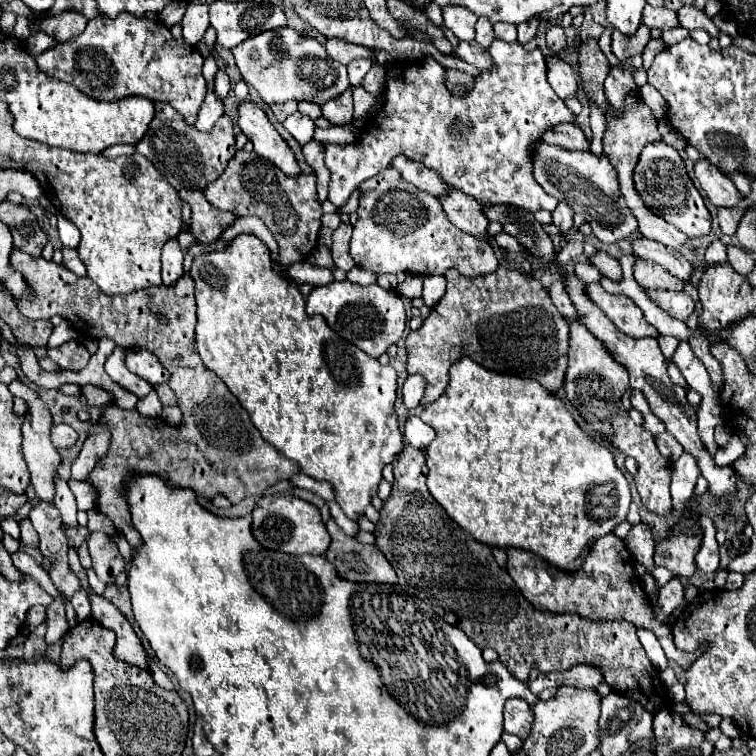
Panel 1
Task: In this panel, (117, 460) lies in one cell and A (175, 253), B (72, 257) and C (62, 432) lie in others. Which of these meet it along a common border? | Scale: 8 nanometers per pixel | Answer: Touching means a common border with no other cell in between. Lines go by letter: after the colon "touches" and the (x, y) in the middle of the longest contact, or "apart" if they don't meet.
A: touches (174, 283)
B: touches (72, 271)
C: apart

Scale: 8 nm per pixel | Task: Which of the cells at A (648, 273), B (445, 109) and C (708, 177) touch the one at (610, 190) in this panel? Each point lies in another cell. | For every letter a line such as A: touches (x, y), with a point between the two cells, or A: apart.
A: apart
B: touches (536, 179)
C: apart

